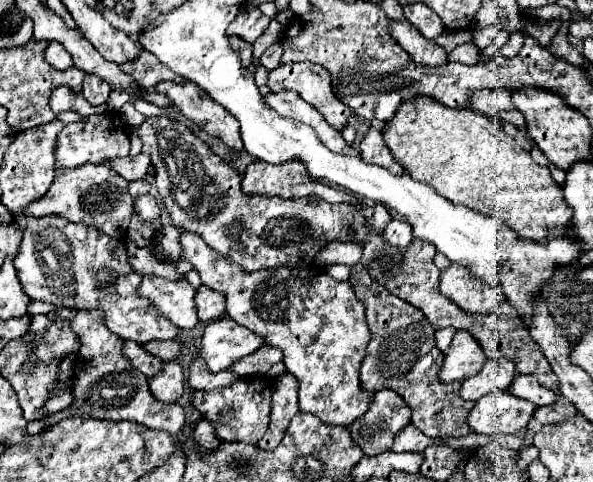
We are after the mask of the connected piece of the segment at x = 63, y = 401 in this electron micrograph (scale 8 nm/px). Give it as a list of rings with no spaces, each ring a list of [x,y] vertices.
[[[67,390],[63,395],[49,399],[43,411],[50,414],[55,413],[68,408],[71,403],[73,403],[73,395],[70,390]]]

